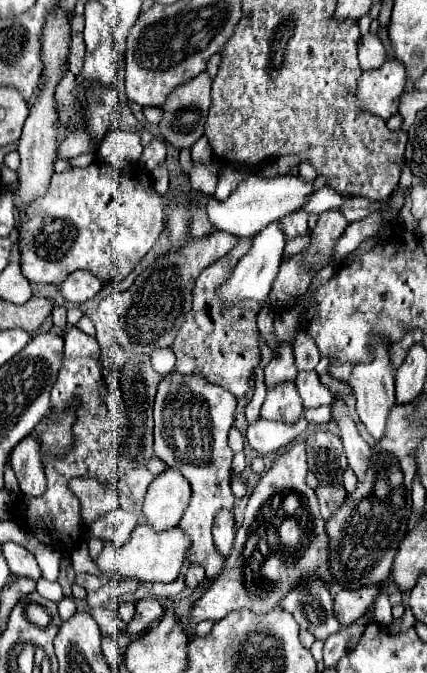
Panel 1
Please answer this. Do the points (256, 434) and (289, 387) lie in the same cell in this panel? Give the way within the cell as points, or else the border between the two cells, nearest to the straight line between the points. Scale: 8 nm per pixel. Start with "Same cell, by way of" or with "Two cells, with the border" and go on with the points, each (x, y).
Two cells, with the border (261, 415), (264, 418), (267, 418), (268, 420), (279, 420), (288, 424), (293, 424), (294, 422), (297, 422), (301, 417), (303, 417)

